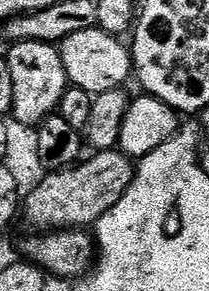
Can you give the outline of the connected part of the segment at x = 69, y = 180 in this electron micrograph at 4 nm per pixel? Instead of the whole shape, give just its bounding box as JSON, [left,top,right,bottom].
[24,149,136,232]

